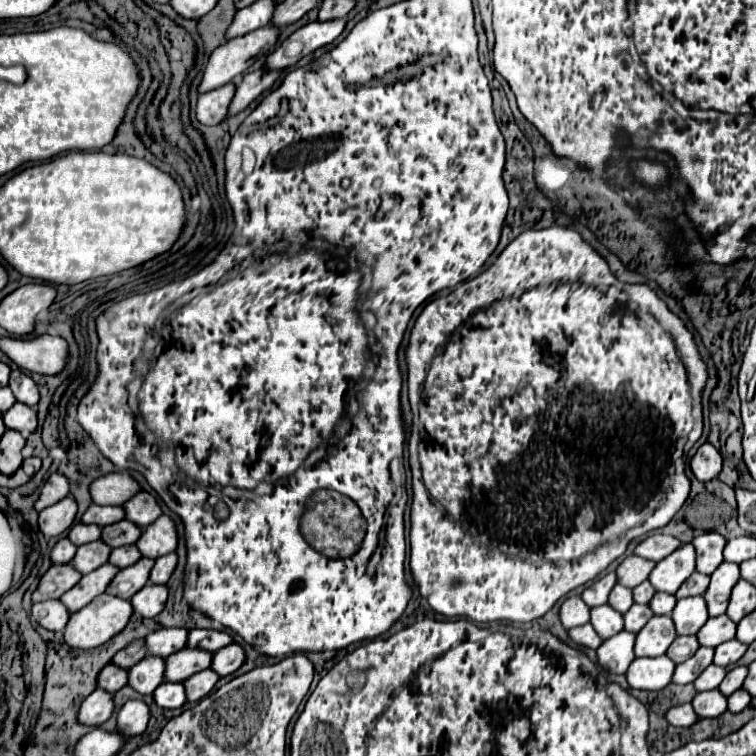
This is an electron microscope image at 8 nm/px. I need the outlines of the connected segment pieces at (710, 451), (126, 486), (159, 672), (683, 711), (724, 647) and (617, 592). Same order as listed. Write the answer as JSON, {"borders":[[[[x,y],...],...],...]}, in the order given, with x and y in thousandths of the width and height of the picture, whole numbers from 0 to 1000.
{"borders":[[[[930,586],[922,599],[914,604],[914,623],[917,628],[925,634],[925,636],[940,636],[951,628],[951,620],[954,620],[954,602],[951,597],[943,594],[943,589],[938,586]]],[[[144,626],[126,634],[118,642],[118,652],[126,668],[163,668],[171,657],[184,649],[181,636],[173,634],[171,626]]],[[[194,866],[168,888],[168,901],[168,906],[181,917],[200,919],[202,911],[216,901],[216,872]]],[[[901,930],[901,933],[885,935],[882,943],[880,943],[880,951],[893,962],[911,962],[922,954],[922,946],[919,946],[919,940],[914,938],[911,930]]],[[[967,845],[967,848],[959,848],[954,853],[946,856],[946,866],[943,866],[943,877],[951,880],[951,882],[964,882],[970,877],[975,877],[983,864],[988,861],[988,853],[978,851],[975,845]]],[[[813,774],[806,784],[806,795],[803,795],[813,808],[819,811],[827,811],[835,800],[837,800],[837,790],[835,790],[835,779],[824,776],[824,774]]]]}

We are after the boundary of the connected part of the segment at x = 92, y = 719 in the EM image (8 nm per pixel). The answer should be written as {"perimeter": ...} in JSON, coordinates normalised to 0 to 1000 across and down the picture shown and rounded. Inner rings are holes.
{"perimeter":[[[126,911],[118,922],[112,922],[107,927],[104,940],[102,940],[102,956],[128,962],[128,959],[139,956],[147,943],[149,943],[147,917],[136,917],[136,914]]]}

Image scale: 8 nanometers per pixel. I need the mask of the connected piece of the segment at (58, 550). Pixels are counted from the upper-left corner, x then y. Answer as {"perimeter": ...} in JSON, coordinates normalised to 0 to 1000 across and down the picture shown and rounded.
{"perimeter":[[[78,713],[73,721],[70,721],[70,726],[67,726],[67,731],[65,731],[65,737],[67,737],[67,745],[91,745],[94,742],[94,737],[99,734],[99,721],[94,721],[94,716],[86,716],[86,713]]]}

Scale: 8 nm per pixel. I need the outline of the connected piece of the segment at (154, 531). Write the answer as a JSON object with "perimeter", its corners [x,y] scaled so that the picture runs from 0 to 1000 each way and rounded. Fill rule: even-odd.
{"perimeter":[[[213,681],[208,689],[202,689],[189,700],[179,721],[189,737],[200,737],[200,739],[229,731],[234,724],[234,705],[229,689],[221,681]]]}

